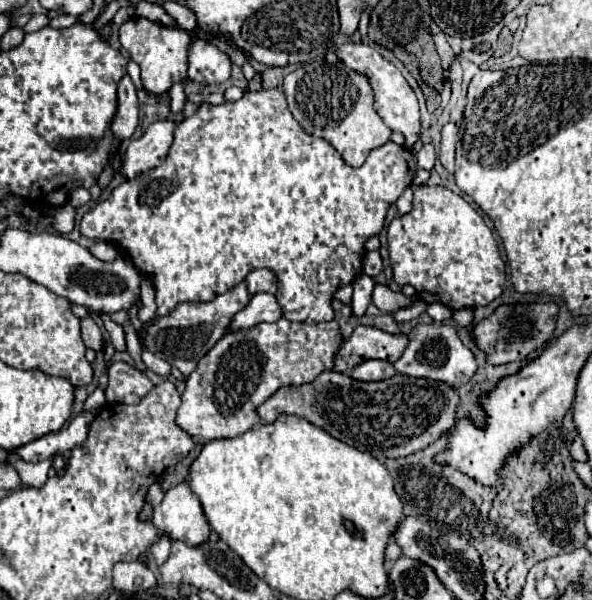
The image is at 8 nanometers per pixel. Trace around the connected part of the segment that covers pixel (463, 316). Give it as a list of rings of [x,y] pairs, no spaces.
[[[458,309],[454,311],[454,321],[460,325],[460,327],[470,327],[472,321],[474,321],[474,309]]]

